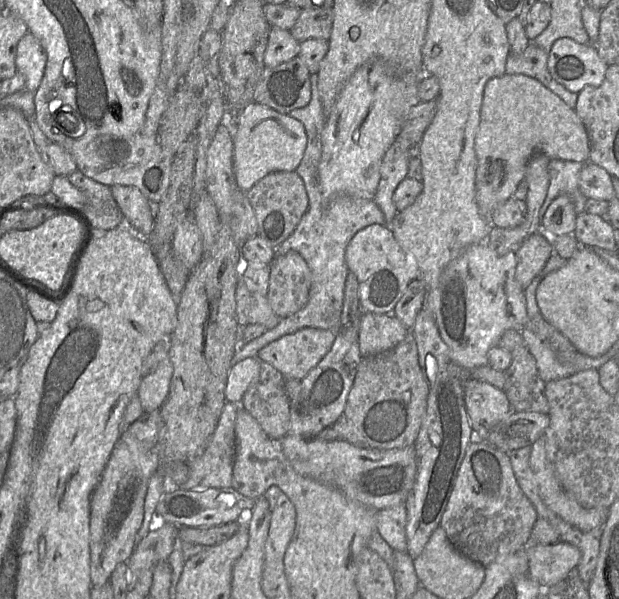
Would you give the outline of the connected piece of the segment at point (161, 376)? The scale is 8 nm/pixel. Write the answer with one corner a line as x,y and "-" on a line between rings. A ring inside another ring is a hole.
167,356
160,361
155,371
142,379
137,394
143,412
150,412
161,408
169,394
172,374
172,362
170,357

